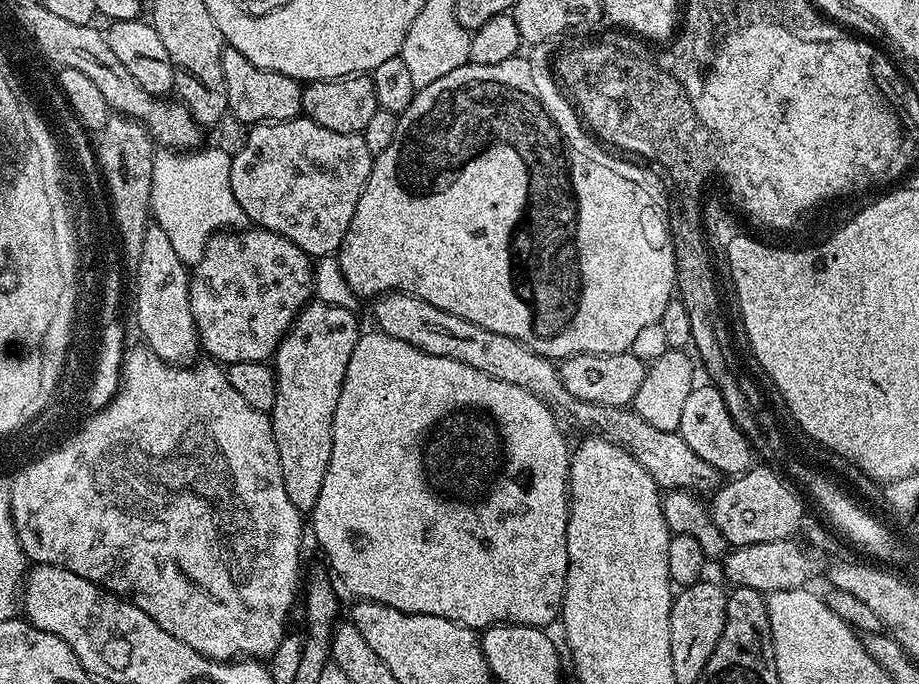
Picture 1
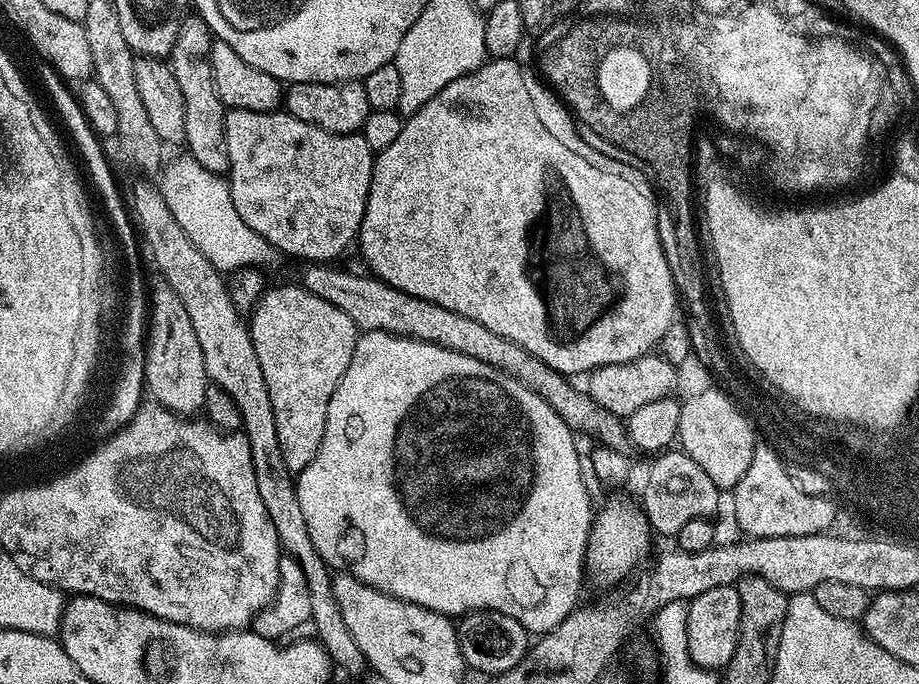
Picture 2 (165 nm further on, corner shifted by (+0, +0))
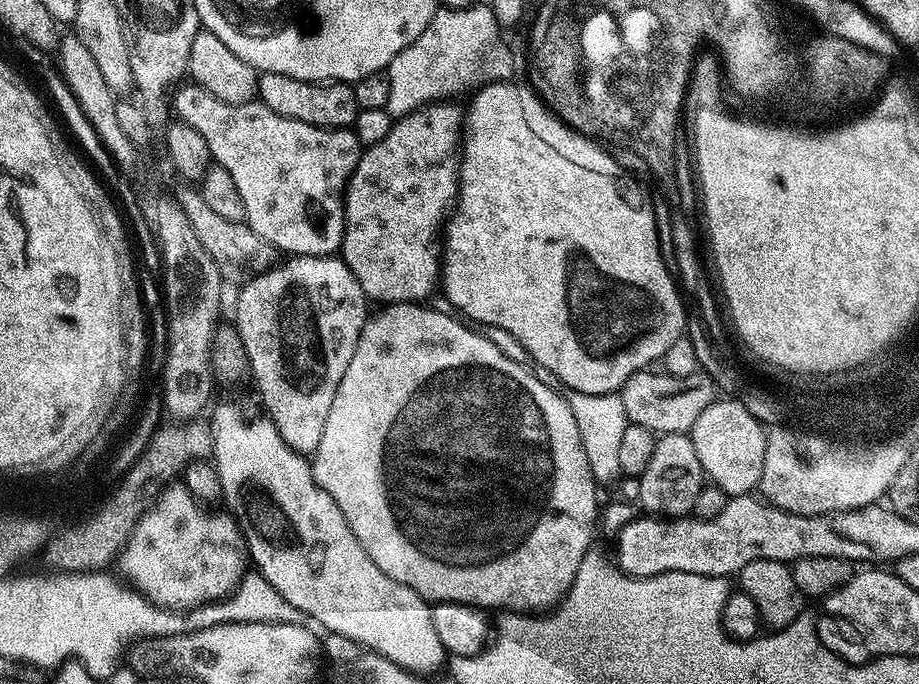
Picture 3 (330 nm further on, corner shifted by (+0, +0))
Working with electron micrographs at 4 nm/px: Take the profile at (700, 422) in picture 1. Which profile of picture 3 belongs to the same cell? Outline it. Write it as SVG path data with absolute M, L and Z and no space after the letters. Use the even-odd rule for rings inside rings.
M729 398L713 400L710 406L706 406L706 410L702 410L702 414L698 414L698 422L694 422L690 433L703 475L730 498L755 493L762 478L762 458L766 458L765 431L765 426L739 401Z

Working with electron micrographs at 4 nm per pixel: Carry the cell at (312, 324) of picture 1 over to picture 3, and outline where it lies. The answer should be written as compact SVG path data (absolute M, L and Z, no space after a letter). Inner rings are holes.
M292 256L284 265L273 266L268 272L243 285L236 296L236 321L234 327L240 335L244 352L248 356L251 379L256 379L256 388L260 391L260 400L264 403L267 419L278 430L282 442L301 454L314 454L318 450L318 442L322 442L322 430L326 430L326 417L330 415L330 406L334 402L334 394L338 390L338 382L342 382L342 374L346 374L346 366L350 366L350 358L354 358L354 346L358 346L358 338L364 329L364 323L370 315L370 301L365 296L362 286L358 286L358 278L345 266L343 259L330 256Z

